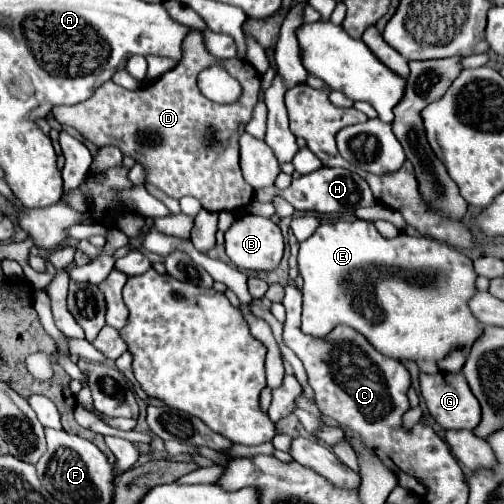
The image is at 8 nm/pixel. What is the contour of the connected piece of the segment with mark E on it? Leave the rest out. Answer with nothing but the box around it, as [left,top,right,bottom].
[299,219,483,361]

